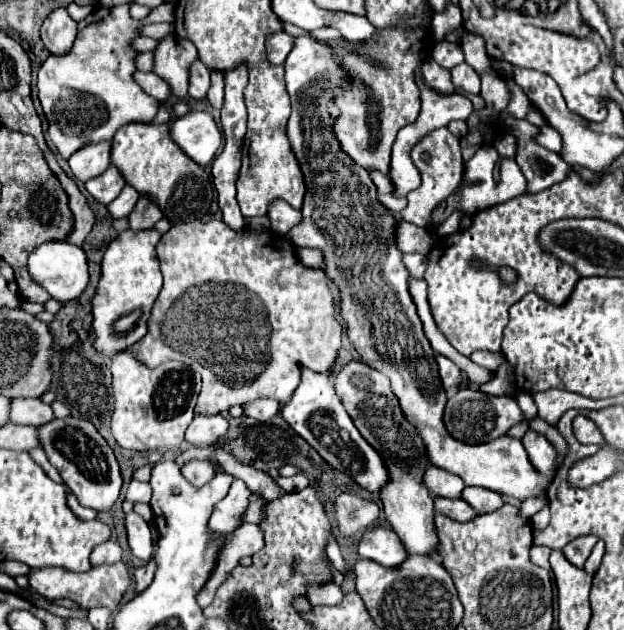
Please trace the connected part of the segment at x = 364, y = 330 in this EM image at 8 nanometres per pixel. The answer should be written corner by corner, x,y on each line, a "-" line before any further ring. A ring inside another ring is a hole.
296,38
286,62
286,88
292,100
288,138
300,162
306,182
302,222
288,232
296,248
312,246
324,252
326,276
334,280
342,296
342,318
348,324
348,338
364,364
386,374
400,400
406,418
426,442
434,466
458,474
466,486
488,488
510,498
526,500
545,494
550,479
534,470
520,440
500,436
492,442
470,446
454,440
444,424
442,412
446,392
442,388
434,350
424,336
416,304
408,292
408,270
402,266
402,252
396,248
396,218
382,208
376,192
362,192
362,166
352,162
338,146
330,124
330,98
346,90
346,74
338,70
334,52
312,38

